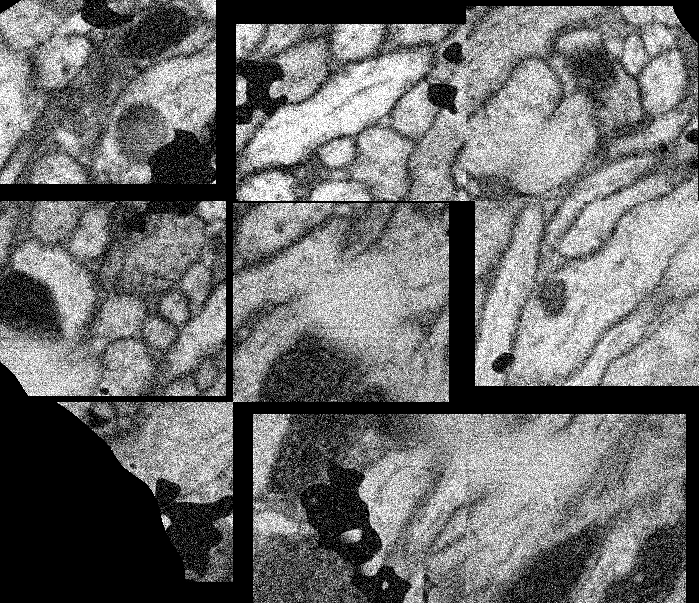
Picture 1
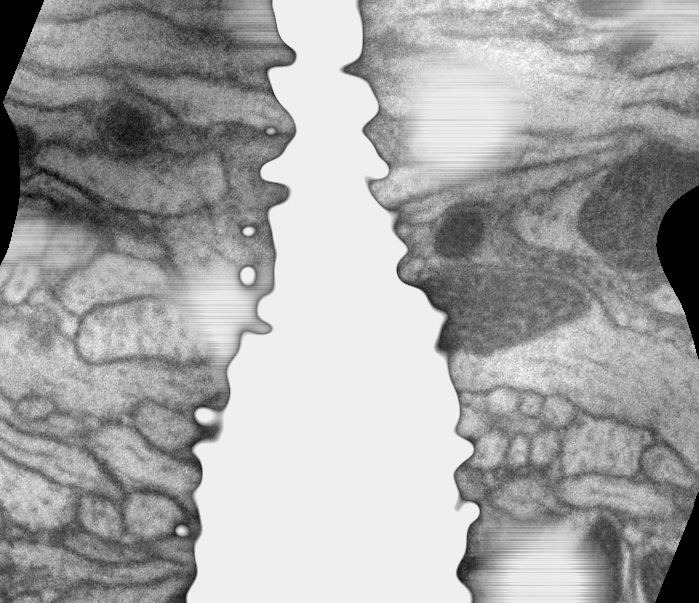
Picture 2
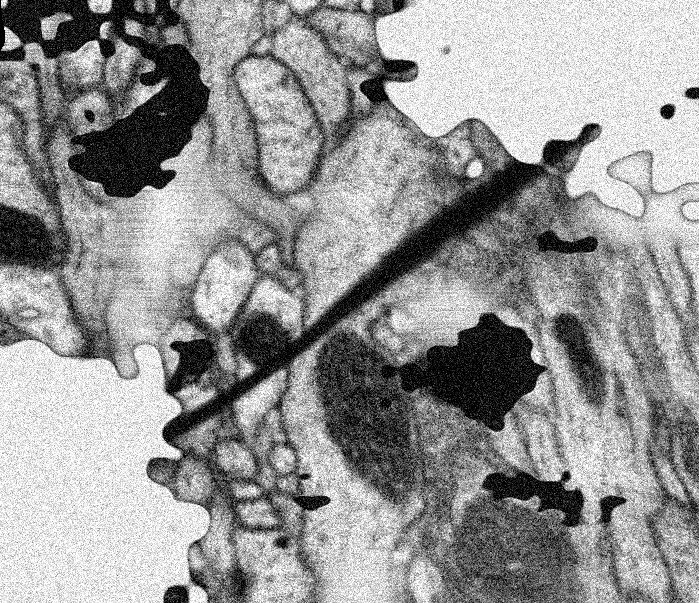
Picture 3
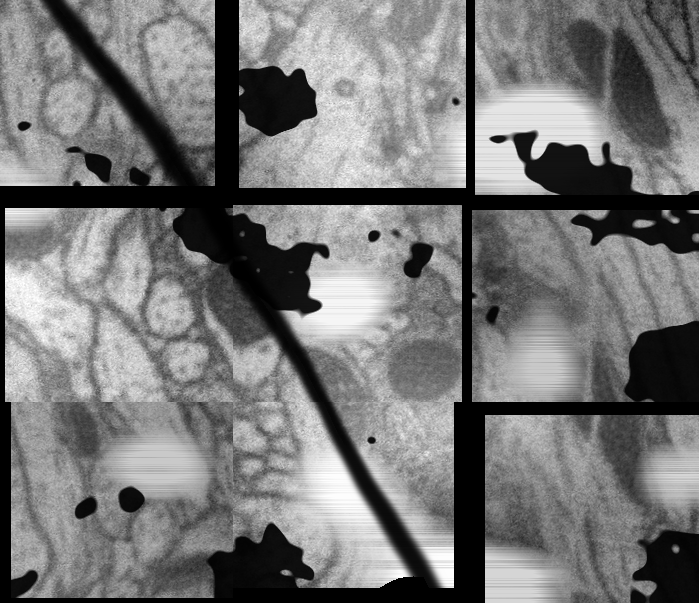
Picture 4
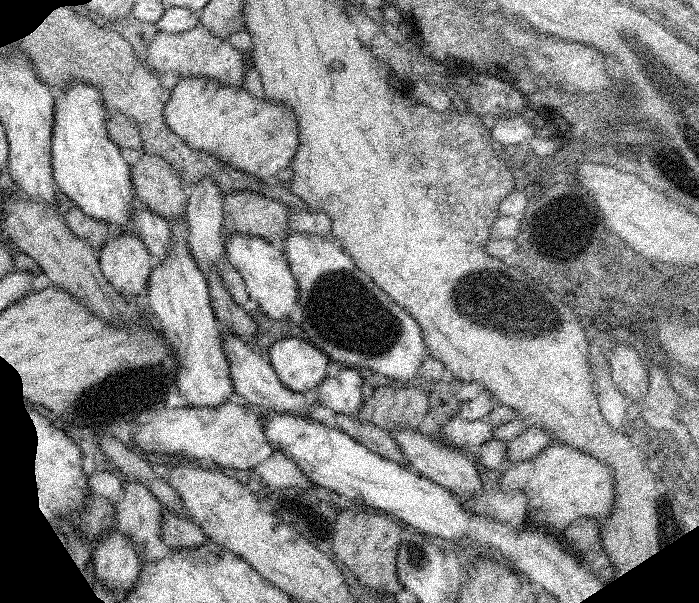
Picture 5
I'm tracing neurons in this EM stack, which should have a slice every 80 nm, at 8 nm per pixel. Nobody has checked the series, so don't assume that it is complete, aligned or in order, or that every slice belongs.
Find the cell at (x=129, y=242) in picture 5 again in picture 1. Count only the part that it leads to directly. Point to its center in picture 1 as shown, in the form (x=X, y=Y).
(x=357, y=35)

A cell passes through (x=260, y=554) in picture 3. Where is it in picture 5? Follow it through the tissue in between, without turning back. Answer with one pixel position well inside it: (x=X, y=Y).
(x=561, y=485)

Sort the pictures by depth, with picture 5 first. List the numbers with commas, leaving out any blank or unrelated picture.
5, 4, 3, 2, 1

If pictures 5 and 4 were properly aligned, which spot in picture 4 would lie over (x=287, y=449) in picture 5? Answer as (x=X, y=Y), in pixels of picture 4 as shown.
(x=107, y=370)

